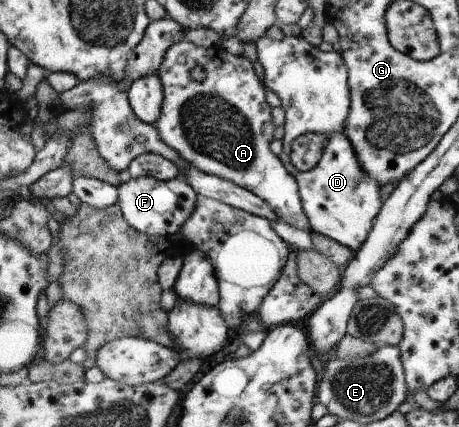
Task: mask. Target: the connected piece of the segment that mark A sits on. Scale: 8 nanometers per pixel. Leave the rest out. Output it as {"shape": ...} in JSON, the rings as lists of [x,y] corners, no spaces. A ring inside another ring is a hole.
{"shape":[[[184,39],[166,50],[157,74],[163,82],[164,102],[154,125],[164,143],[196,169],[255,192],[271,205],[278,220],[311,232],[298,180],[270,149],[272,109],[266,103],[264,85],[244,54],[228,53],[220,43],[205,48]],[[197,66],[206,74],[202,81],[191,76]]]}

